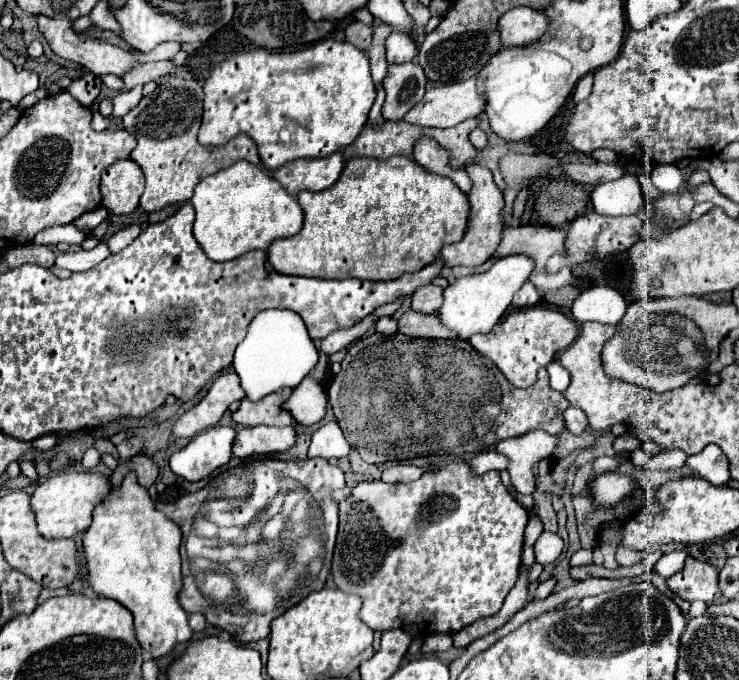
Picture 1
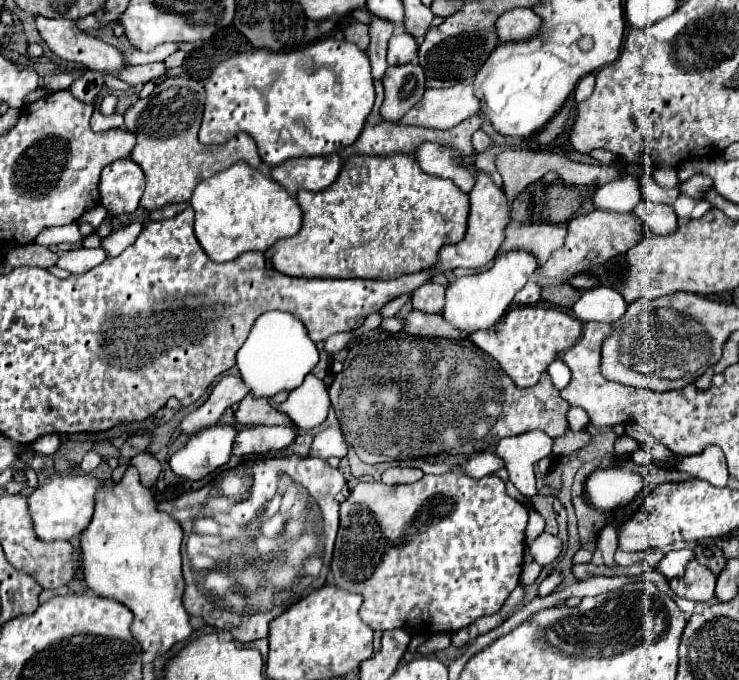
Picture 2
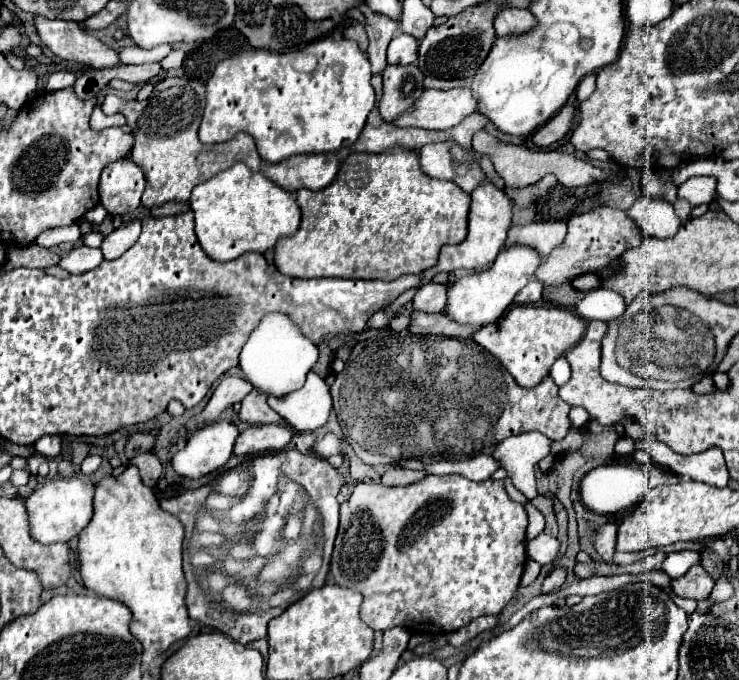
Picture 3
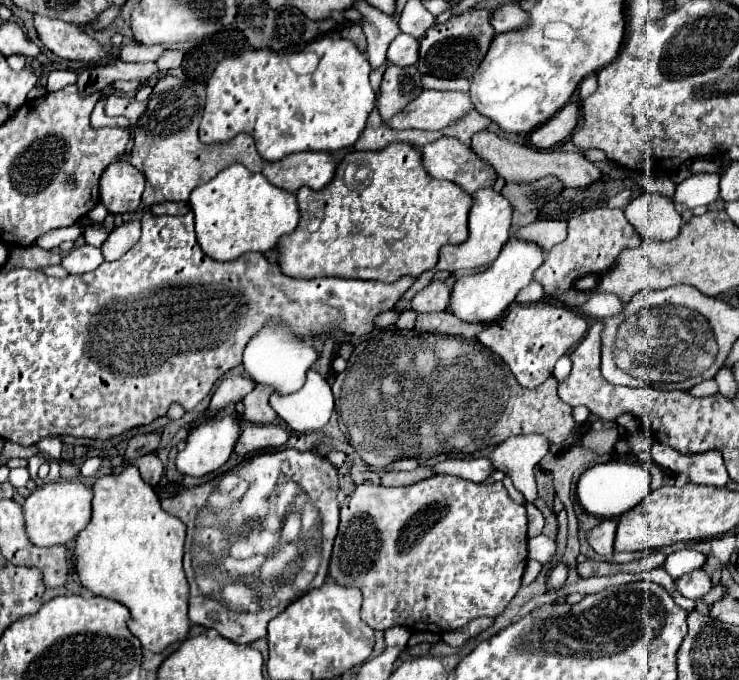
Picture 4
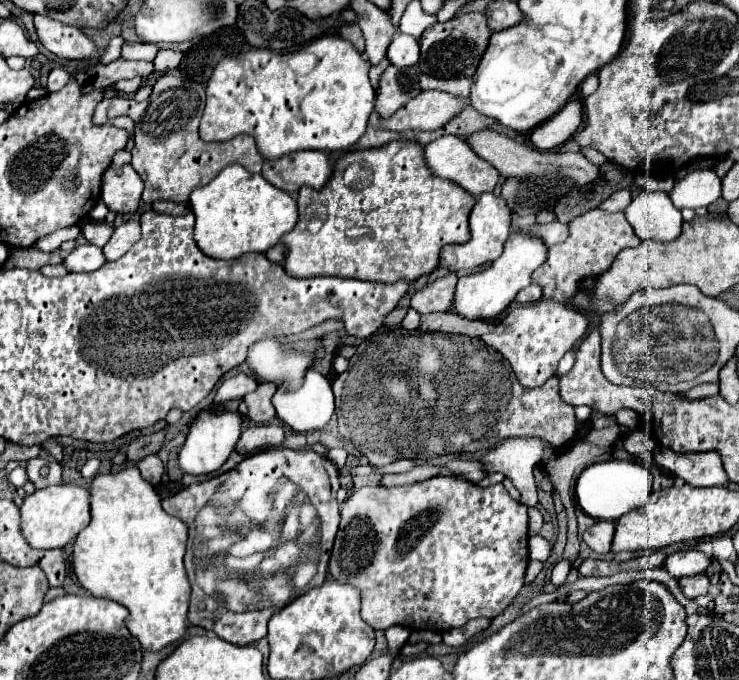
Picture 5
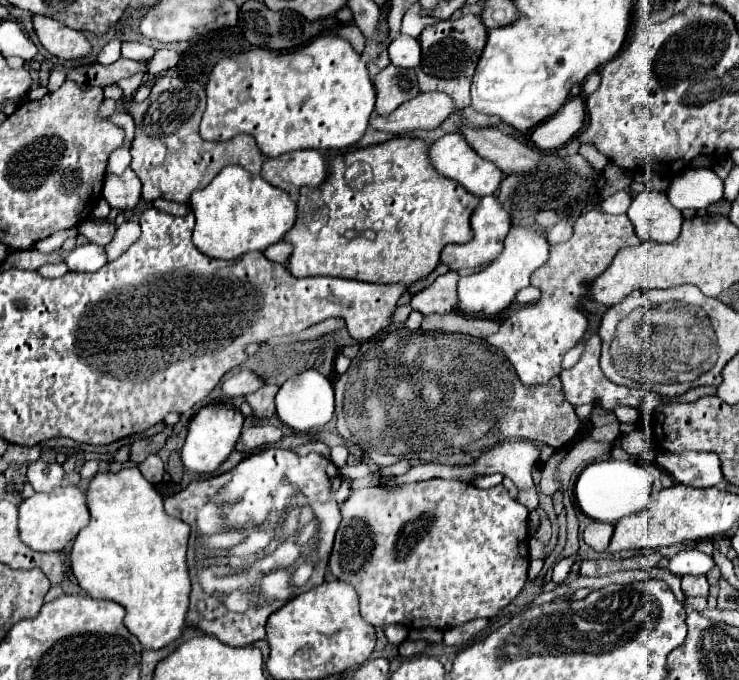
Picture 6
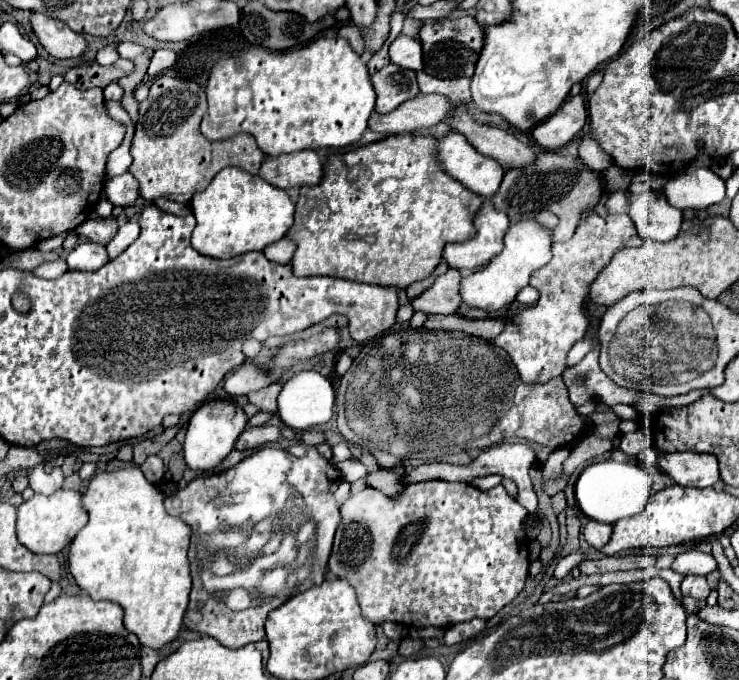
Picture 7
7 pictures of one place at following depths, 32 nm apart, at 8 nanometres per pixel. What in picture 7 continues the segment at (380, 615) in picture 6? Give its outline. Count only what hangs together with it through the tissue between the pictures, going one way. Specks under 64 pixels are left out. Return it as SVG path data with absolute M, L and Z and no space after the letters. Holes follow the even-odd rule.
M432 480L406 484L398 498L364 488L340 506L340 514L342 522L336 530L328 568L356 588L362 614L374 624L390 620L414 628L448 628L472 618L492 618L526 584L530 554L522 524L528 512L500 484L482 492L472 484Z

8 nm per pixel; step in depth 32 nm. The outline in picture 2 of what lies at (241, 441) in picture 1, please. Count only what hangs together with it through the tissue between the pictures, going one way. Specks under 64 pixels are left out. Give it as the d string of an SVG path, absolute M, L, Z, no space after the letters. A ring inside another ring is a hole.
M246 426L238 432L234 442L236 456L280 452L294 442L294 428L290 426Z

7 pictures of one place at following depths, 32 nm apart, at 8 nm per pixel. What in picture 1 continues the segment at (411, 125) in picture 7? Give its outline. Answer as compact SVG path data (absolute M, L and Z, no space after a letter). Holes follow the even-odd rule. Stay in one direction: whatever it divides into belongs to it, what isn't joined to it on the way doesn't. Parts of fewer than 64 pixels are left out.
M476 78L450 86L430 88L404 116L404 122L430 128L452 128L484 110L484 98L476 92Z

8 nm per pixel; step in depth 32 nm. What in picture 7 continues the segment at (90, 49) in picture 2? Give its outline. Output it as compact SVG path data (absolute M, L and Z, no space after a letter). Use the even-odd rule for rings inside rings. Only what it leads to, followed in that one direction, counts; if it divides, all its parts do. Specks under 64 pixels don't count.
M32 14L30 16L32 32L44 46L44 50L54 58L78 58L86 50L86 40L82 34L76 34L62 20Z

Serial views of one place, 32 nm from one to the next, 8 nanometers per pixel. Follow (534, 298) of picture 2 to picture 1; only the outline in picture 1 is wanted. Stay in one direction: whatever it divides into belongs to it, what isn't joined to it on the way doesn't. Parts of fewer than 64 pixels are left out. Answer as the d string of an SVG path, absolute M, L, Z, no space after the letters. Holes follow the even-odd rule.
M526 282L526 284L516 292L516 296L514 296L514 300L512 300L512 306L514 306L514 308L528 308L528 306L538 304L538 300L540 300L540 292L536 290L536 286L534 286L532 282Z

